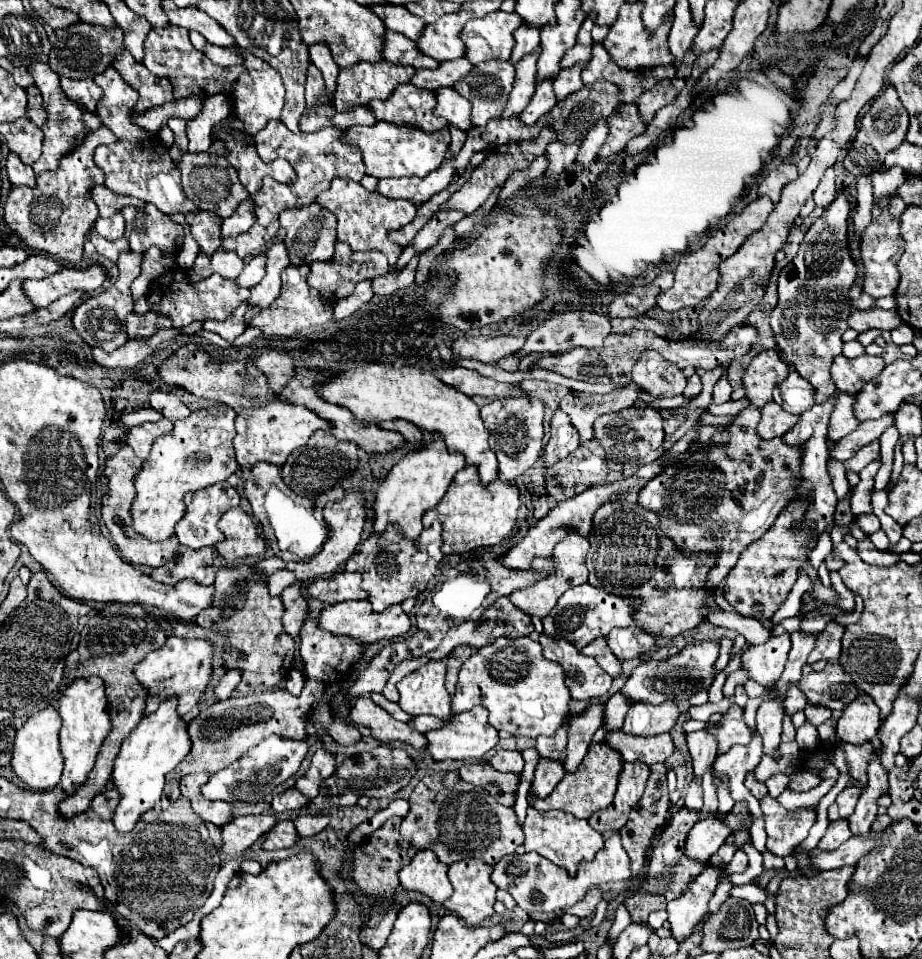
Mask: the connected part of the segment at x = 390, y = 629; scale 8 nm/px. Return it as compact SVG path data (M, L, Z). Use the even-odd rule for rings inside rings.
M360 600L360 602L340 602L336 606L324 608L318 614L318 626L322 630L328 630L334 636L350 636L356 642L370 644L370 642L378 642L378 640L392 640L392 638L404 636L408 632L408 628L410 628L410 620L408 620L408 616L402 612L402 608L398 604L390 606L390 608L382 610L382 612L372 612L370 602Z

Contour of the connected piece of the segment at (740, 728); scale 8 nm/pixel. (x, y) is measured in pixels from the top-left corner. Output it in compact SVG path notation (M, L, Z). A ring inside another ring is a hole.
M732 704L722 720L708 728L708 732L718 740L718 754L728 752L734 744L748 744L752 740L752 732L742 718L742 708L736 704Z

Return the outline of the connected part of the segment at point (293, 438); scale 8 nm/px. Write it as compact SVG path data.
M272 400L262 408L244 408L236 416L236 436L234 436L234 450L236 462L240 466L252 468L258 460L272 462L282 466L292 450L304 446L314 430L332 430L332 424L320 418L314 410L298 404L290 404L286 400Z

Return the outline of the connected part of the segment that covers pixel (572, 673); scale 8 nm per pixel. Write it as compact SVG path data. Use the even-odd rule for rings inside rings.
M540 636L546 660L556 660L566 672L566 686L574 700L596 700L608 692L612 678L596 664L594 658L580 654L562 638Z

